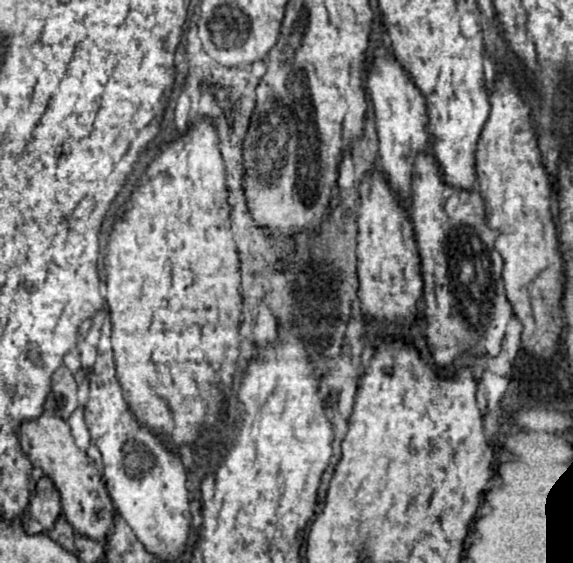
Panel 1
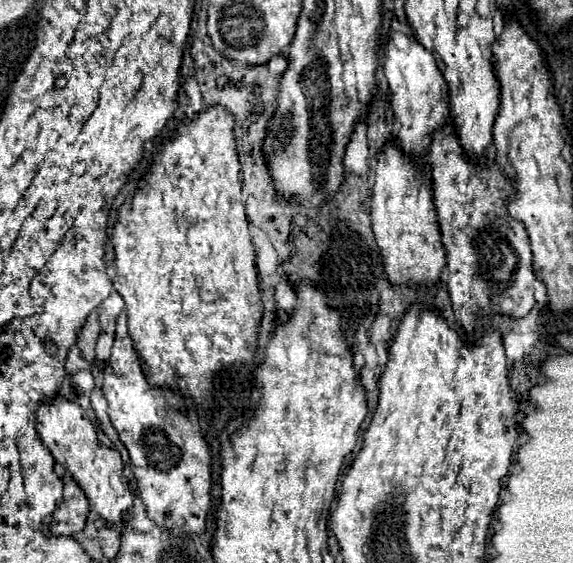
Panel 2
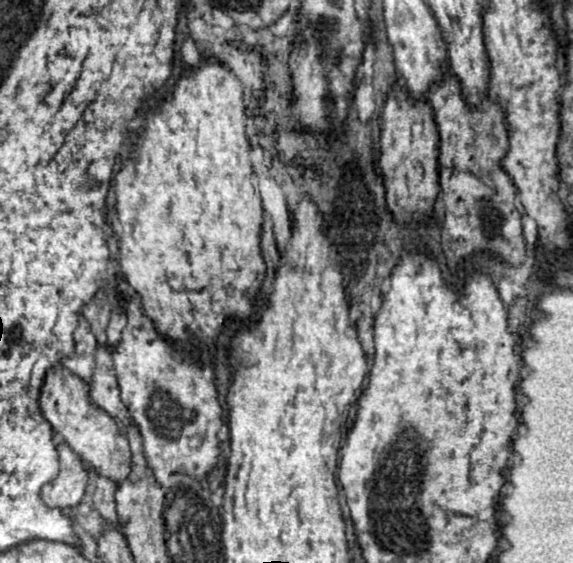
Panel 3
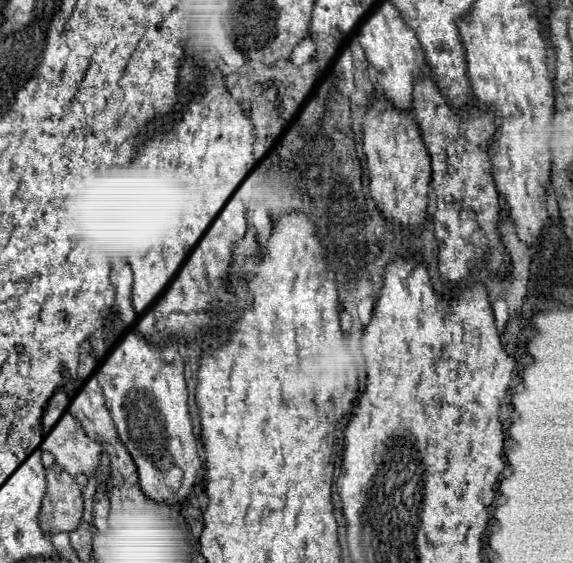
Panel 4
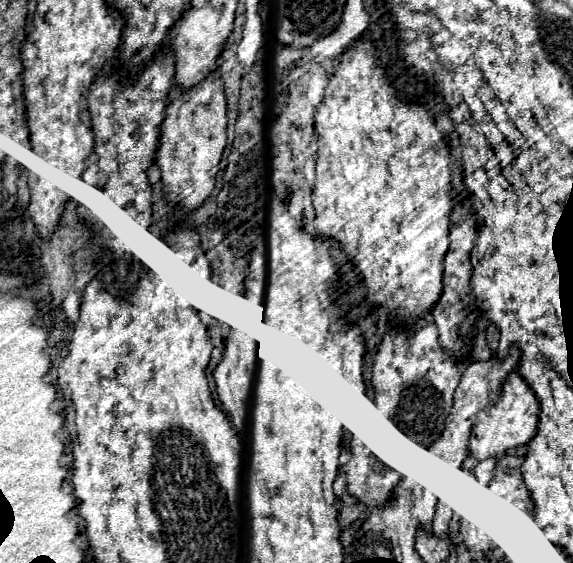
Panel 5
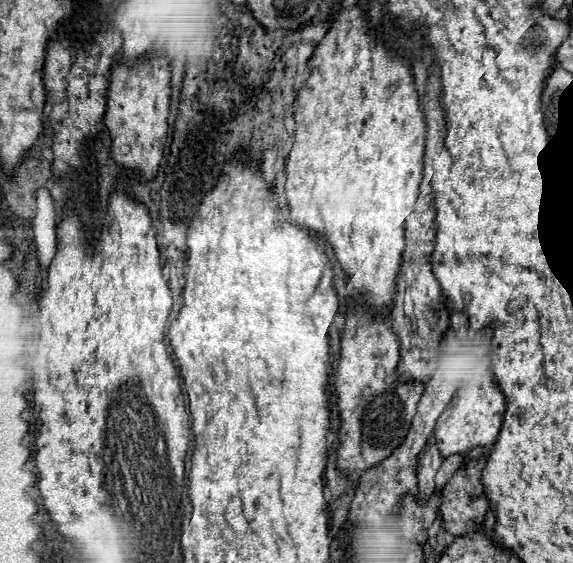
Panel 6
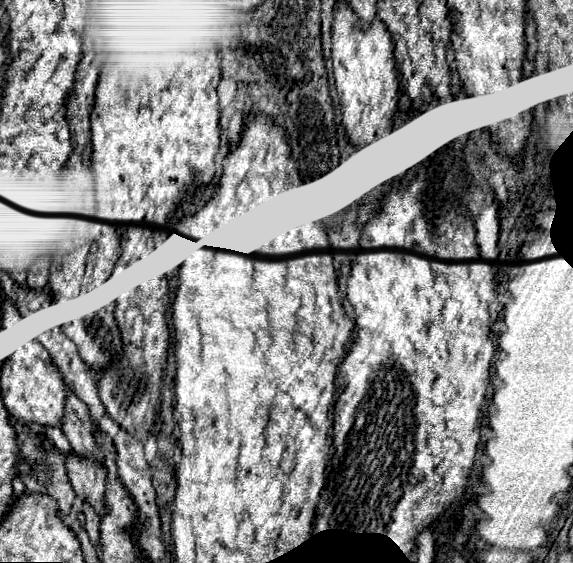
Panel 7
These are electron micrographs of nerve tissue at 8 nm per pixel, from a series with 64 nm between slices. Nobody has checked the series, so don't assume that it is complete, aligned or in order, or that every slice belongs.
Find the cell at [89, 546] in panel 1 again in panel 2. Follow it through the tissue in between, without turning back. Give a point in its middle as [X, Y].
[110, 541]

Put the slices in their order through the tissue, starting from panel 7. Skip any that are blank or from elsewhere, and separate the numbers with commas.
7, 6, 5, 4, 3, 2, 1

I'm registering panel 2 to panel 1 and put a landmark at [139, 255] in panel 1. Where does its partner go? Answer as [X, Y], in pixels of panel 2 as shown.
[152, 246]

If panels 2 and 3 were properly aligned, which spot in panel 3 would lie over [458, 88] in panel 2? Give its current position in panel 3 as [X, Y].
[457, 56]

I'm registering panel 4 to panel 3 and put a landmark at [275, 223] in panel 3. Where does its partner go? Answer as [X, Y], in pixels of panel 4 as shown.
[260, 254]

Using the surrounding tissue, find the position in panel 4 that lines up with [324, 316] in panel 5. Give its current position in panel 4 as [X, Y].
[237, 319]

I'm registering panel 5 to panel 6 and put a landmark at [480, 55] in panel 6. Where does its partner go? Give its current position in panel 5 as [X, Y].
[499, 79]

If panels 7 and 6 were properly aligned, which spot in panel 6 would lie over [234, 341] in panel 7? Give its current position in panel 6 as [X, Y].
[286, 360]

